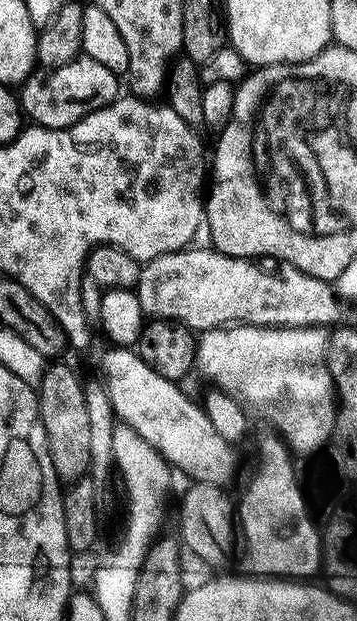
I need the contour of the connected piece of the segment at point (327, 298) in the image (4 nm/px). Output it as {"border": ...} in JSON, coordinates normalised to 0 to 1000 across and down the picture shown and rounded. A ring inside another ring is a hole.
{"border":[[[599,399],[546,401],[440,412],[392,433],[384,472],[403,507],[504,519],[541,535],[650,522],[880,530],[927,528],[947,520],[955,486],[924,452],[840,441],[824,432],[807,433],[807,441],[756,441],[689,415],[655,415]]]}

